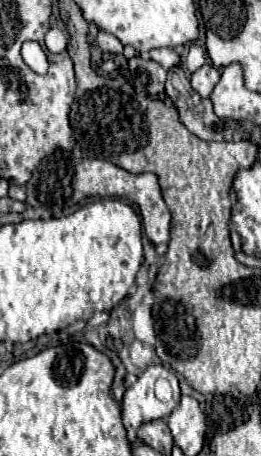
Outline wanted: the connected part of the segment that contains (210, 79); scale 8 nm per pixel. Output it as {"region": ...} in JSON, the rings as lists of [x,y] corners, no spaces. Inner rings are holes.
{"region":[[[204,64],[202,68],[198,68],[192,74],[192,88],[202,96],[202,98],[210,98],[214,86],[220,80],[220,70],[216,70],[212,64]]]}

